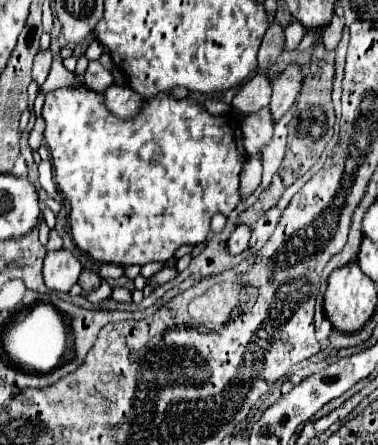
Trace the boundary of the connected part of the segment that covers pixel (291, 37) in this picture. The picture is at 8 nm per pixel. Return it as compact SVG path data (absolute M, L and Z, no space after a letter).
M293 19L293 21L285 27L285 49L287 49L287 51L297 49L299 41L303 39L303 35L305 35L305 27Z

